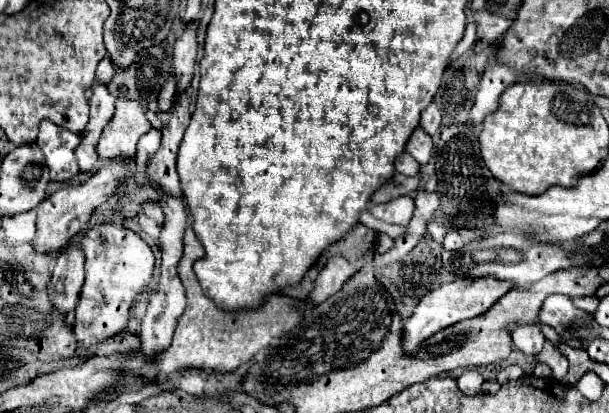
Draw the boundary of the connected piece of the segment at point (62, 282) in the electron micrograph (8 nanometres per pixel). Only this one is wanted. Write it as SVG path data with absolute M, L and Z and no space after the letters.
M68 245L56 259L52 281L48 285L54 307L66 315L74 309L84 283L84 251L82 245Z

